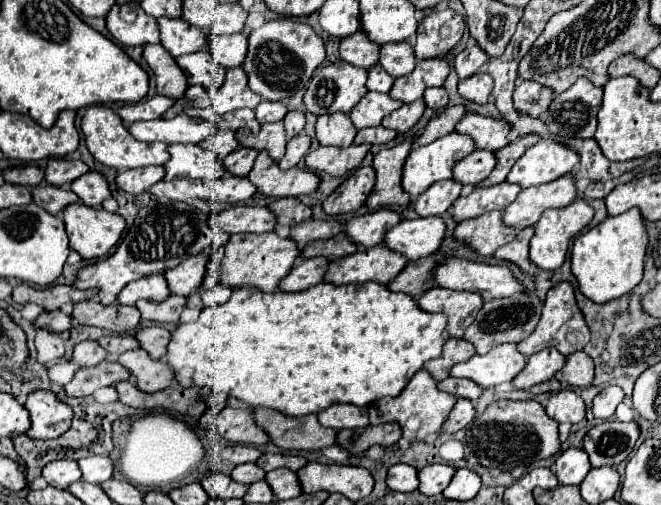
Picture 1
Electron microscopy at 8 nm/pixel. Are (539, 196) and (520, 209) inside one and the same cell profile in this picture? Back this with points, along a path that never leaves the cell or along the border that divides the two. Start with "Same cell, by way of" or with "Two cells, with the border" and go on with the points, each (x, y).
Same cell, by way of (531, 207)

